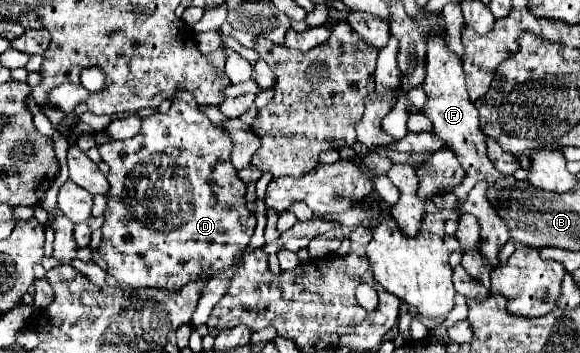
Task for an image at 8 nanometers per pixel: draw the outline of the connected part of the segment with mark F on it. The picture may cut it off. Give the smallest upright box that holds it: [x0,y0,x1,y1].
[423,35,499,199]

